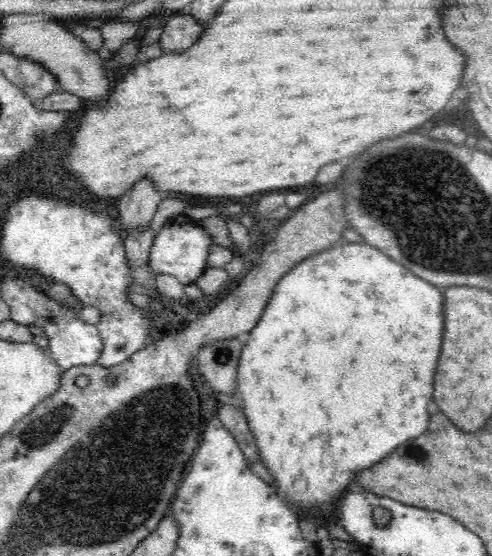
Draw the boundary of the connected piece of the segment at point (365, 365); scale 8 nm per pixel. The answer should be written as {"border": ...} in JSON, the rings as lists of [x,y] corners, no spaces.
{"border":[[[342,241],[339,244],[345,246],[335,246],[331,250],[323,250],[313,258],[305,258],[303,264],[293,266],[293,270],[279,280],[257,326],[243,338],[244,348],[236,378],[236,393],[243,400],[242,411],[253,433],[261,463],[267,467],[267,471],[273,477],[277,496],[288,506],[293,506],[291,509],[294,512],[302,515],[309,508],[336,504],[339,496],[347,492],[349,482],[355,478],[355,474],[363,472],[363,468],[379,464],[403,442],[417,438],[427,430],[431,418],[429,402],[433,394],[433,378],[435,378],[435,370],[441,354],[443,330],[445,330],[442,289],[413,274],[405,266],[393,262],[387,254],[377,252],[377,248],[367,243],[347,244]]]}

